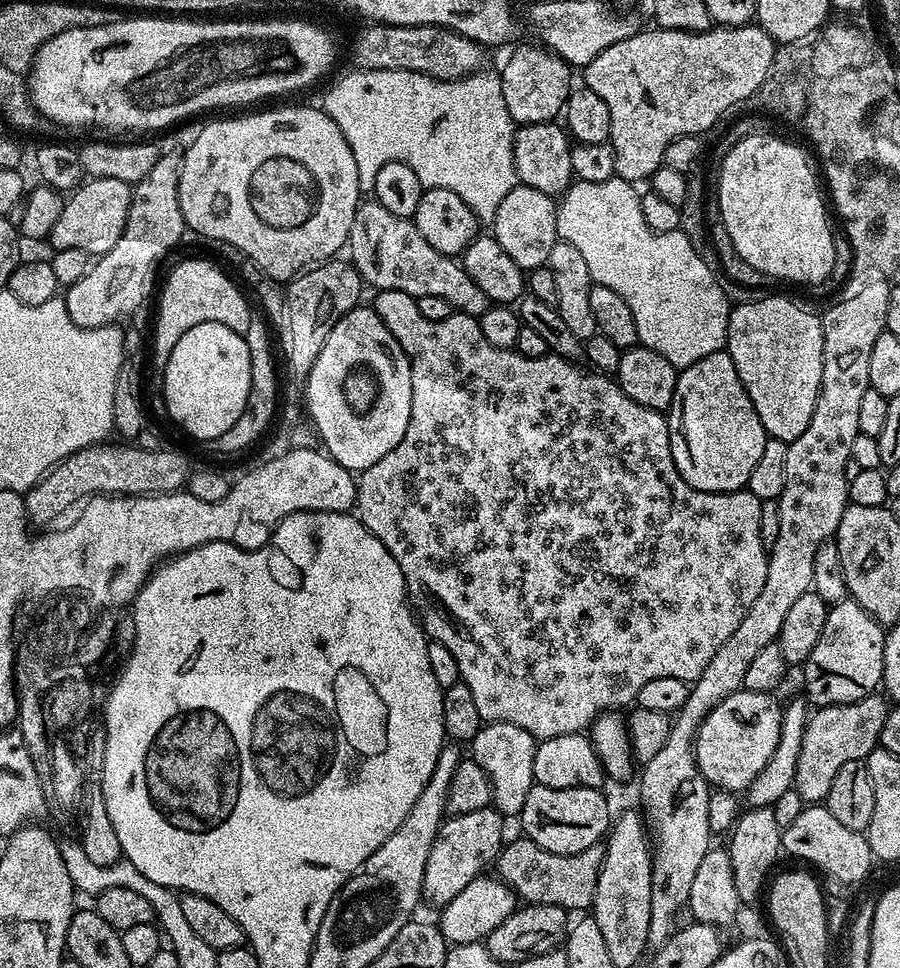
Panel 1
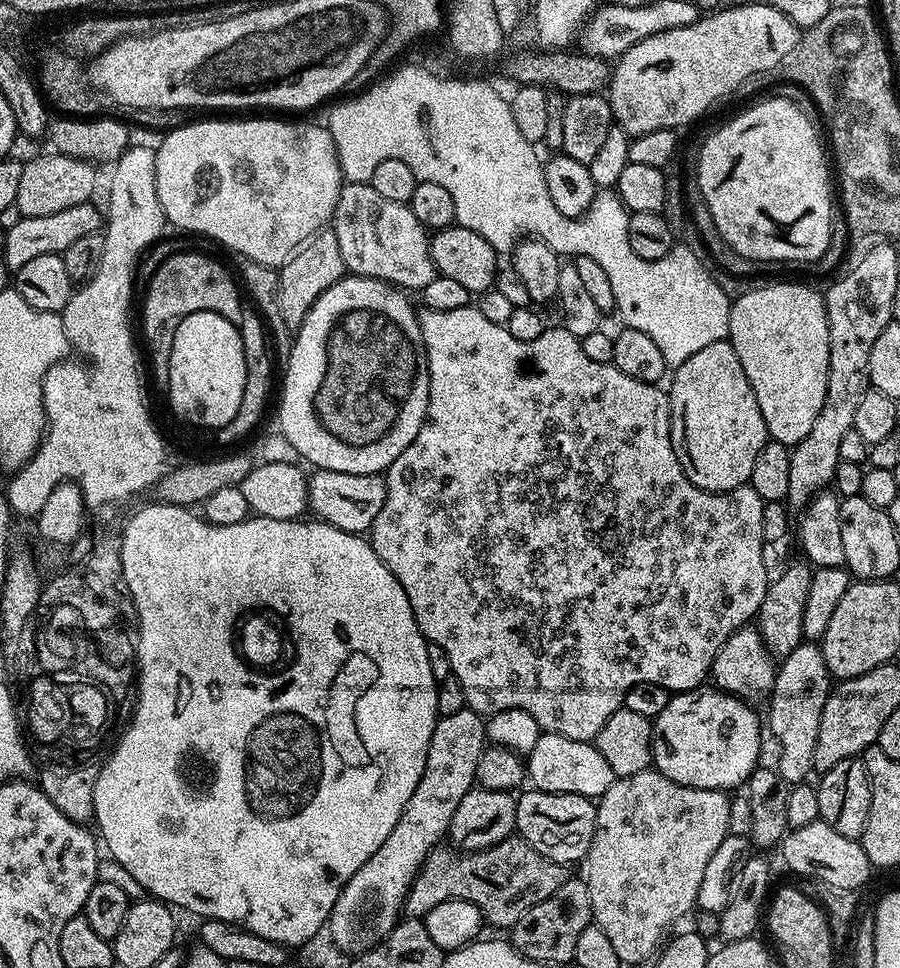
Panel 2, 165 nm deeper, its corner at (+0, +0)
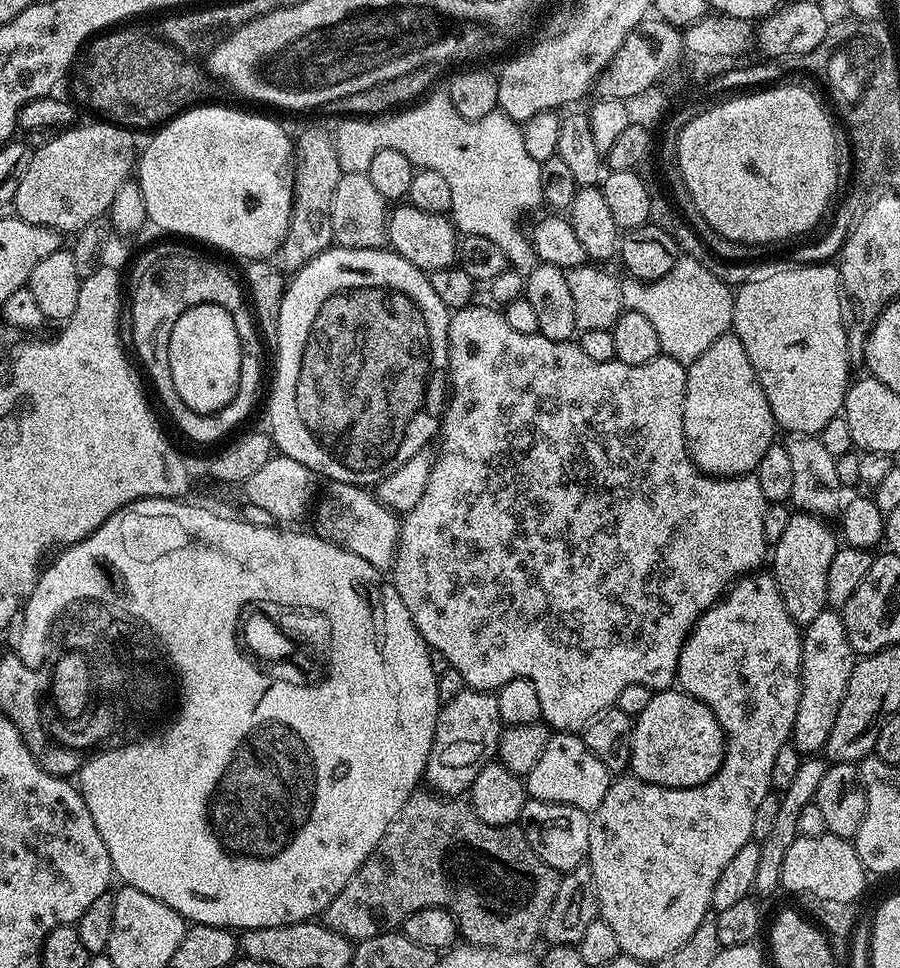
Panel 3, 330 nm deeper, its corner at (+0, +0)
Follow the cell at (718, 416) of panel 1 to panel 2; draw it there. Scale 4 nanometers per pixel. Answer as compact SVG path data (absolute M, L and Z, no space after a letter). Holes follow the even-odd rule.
M729 340L710 342L710 346L698 350L698 354L690 354L690 358L686 358L686 362L679 364L671 373L671 376L672 388L667 389L667 394L668 405L672 411L672 445L674 446L674 454L682 466L686 478L690 478L690 482L694 482L694 486L698 486L707 492L733 492L736 488L745 487L751 478L754 460L758 457L764 444L769 442L770 437L766 430L766 422L762 418L762 410L758 410L758 398L750 386L750 378L746 378L746 370L742 370L742 362L738 362L738 354L734 354L734 346Z

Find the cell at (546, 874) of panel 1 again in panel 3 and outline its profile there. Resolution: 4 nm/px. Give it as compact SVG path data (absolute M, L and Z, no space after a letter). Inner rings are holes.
M431 790L413 792L406 806L398 810L394 822L386 826L386 834L382 834L366 862L358 866L350 882L342 886L334 902L322 913L323 923L330 930L359 942L403 925L414 910L445 908L456 919L459 935L477 948L524 952L536 939L539 941L546 914L554 906L554 894L558 894L561 873L534 854L519 826L490 826L474 814L471 803L462 801L441 798Z

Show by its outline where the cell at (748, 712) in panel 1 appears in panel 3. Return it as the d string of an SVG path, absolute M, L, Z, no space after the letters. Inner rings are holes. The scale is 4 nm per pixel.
M660 690L652 695L650 702L646 702L646 710L635 717L628 767L635 779L645 780L647 784L661 784L667 788L693 788L705 784L722 766L725 743L720 719L701 700L683 690Z

